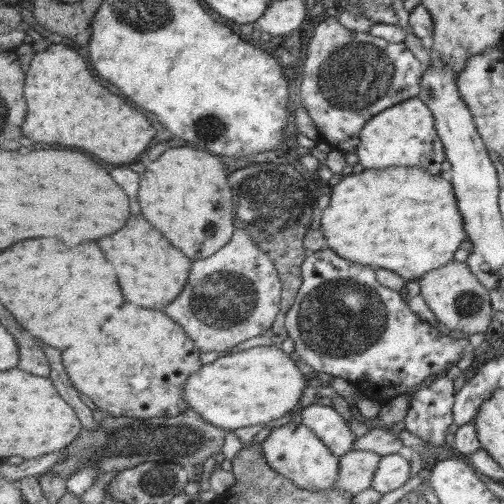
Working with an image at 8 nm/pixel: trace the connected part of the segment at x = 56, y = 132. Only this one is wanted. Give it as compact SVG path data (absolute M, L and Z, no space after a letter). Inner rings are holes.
M52 43L42 52L38 49L38 56L32 58L25 72L23 89L28 112L22 132L34 142L84 148L110 164L132 162L146 150L156 130L146 116L130 108L124 98L114 98L110 90L98 84L86 64L81 51L61 43Z

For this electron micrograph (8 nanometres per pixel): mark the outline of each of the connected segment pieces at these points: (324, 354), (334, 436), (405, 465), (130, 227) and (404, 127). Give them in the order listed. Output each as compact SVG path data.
M324 247L316 252L312 251L307 253L304 262L301 264L301 277L302 286L300 286L298 296L296 296L294 304L290 306L285 316L285 327L287 328L289 337L294 341L296 354L300 356L302 361L314 368L314 373L325 372L326 374L331 374L332 377L338 376L338 378L344 378L344 380L359 388L359 391L366 397L376 399L381 404L397 396L409 396L409 411L403 420L406 424L405 430L410 432L410 434L414 434L414 436L420 438L420 440L423 440L430 446L427 447L427 452L423 456L424 463L436 464L442 460L439 456L448 446L446 443L446 435L448 434L449 426L453 423L452 407L455 401L454 383L447 377L446 371L451 366L456 364L460 365L462 358L466 358L474 350L474 347L468 341L468 336L463 336L459 333L452 333L450 335L442 334L434 325L423 321L417 314L410 311L404 293L394 291L378 283L375 268L350 262L338 256L331 248Z
M314 402L297 413L297 421L314 432L334 456L341 457L353 449L356 435L351 431L350 423L331 406Z
M399 453L381 456L371 487L382 495L400 488L410 478L410 461Z
M130 216L126 226L112 236L98 240L98 246L106 254L106 260L116 268L118 284L126 302L144 306L144 308L162 308L170 304L188 284L188 273L193 263L179 248L172 248L170 242L152 228L142 216Z
M418 97L395 104L374 115L359 132L359 146L355 154L364 169L416 167L428 171L430 175L442 174L441 165L445 160L433 114Z

